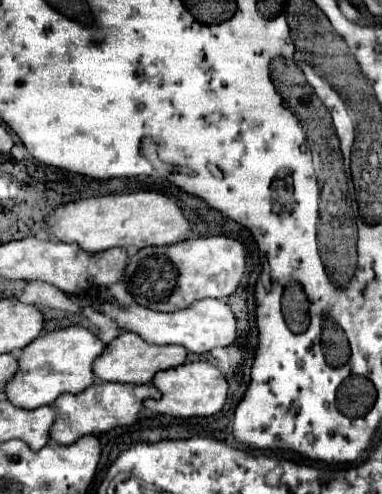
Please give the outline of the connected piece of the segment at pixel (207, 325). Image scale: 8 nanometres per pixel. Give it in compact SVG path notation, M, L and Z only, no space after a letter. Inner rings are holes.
M215 298L193 302L191 306L187 306L187 310L175 310L171 314L147 310L139 304L125 308L125 306L119 306L117 302L99 302L95 310L111 318L123 332L135 332L147 342L155 342L155 344L179 344L187 352L195 352L195 354L209 352L211 348L217 348L217 346L229 346L237 338L237 320L231 308L227 306L225 300L215 300Z

